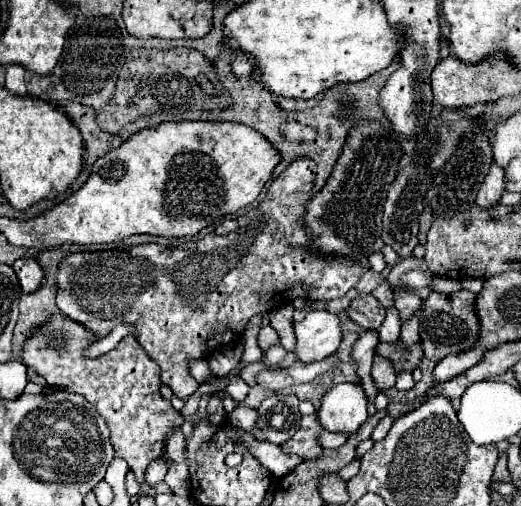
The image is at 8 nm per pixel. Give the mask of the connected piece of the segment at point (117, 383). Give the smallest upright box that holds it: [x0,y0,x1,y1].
[22,315,182,483]

